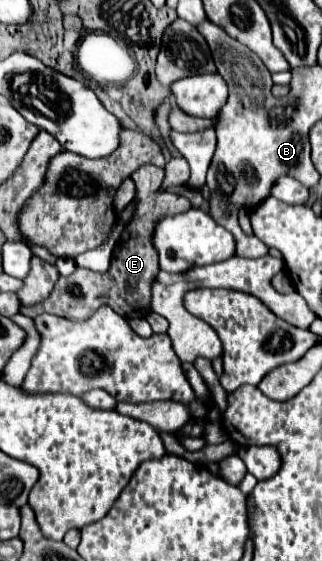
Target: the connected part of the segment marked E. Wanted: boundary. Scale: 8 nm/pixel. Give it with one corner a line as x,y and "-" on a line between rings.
152,164
140,166
132,176
132,180
136,185
136,196
134,198
134,214
132,220
126,224
120,240
114,246
112,252
112,274
100,274
100,272
92,272
86,268
78,268
74,274
66,276
66,278
58,278
58,282
54,284
54,296
48,296
46,300
42,300
42,310
48,314
58,314
62,318
68,320
76,320
82,322
86,318
90,318
100,306
112,306
114,312
118,312
124,318
142,318
148,314
148,304
150,304
150,286
154,282
154,276
158,274
158,254
154,252
154,246
150,244
150,236
154,230
154,224
158,218
166,216
166,214
174,214
174,212
182,212
186,208
190,208
192,204
178,194
172,192
162,192
162,178
164,178
164,170

